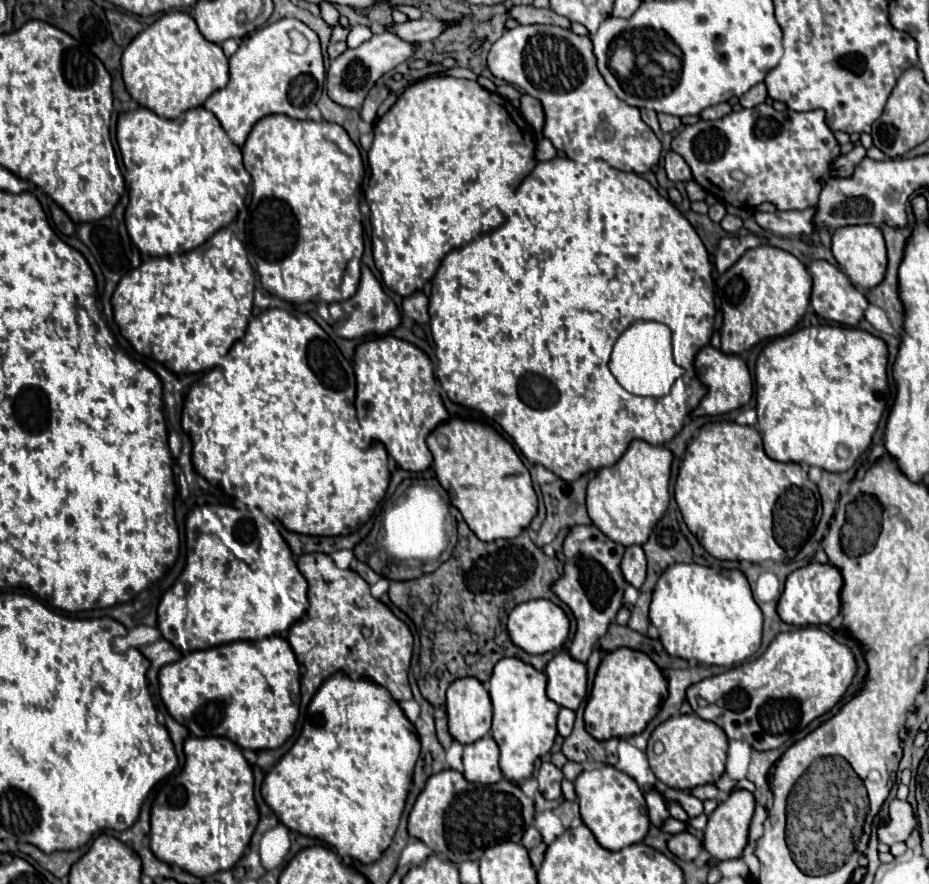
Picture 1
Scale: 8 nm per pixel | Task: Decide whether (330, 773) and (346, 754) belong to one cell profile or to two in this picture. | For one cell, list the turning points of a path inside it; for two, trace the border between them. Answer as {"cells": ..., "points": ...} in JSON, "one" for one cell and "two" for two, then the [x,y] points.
{"cells":"one","points":[[338,764]]}

